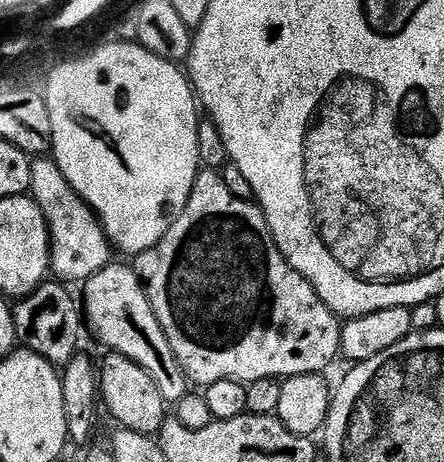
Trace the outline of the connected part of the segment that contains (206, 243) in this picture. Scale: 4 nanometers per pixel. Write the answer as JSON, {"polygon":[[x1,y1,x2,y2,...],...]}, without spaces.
{"polygon":[[203,168,198,174,196,183,192,187,192,195,184,207,184,211,174,220,172,227,148,251,137,254,136,272,138,278,146,286,146,294,152,303,152,311,156,311,156,319,160,319,160,327,164,327,164,335,168,335,168,343,172,343,172,351,185,371,187,378,200,385,207,387,221,380,234,380,243,383,251,383,256,380,285,379,296,375,308,375,309,373,322,373,333,363,339,360,342,348,342,325,340,318,332,312,316,295,316,291,294,268,284,259,284,255,276,247,272,231,266,222,266,216,262,214,261,207,254,201,236,199,232,192,228,191,221,172,216,169]]}

